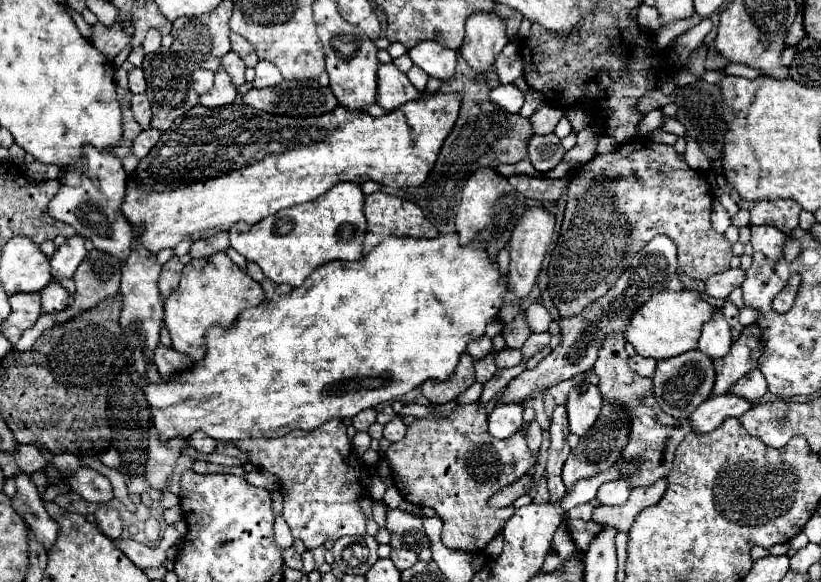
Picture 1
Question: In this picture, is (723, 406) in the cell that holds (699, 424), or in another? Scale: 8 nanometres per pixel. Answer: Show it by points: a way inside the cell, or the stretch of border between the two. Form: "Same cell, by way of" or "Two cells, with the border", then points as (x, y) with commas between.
Same cell, by way of (703, 416)

